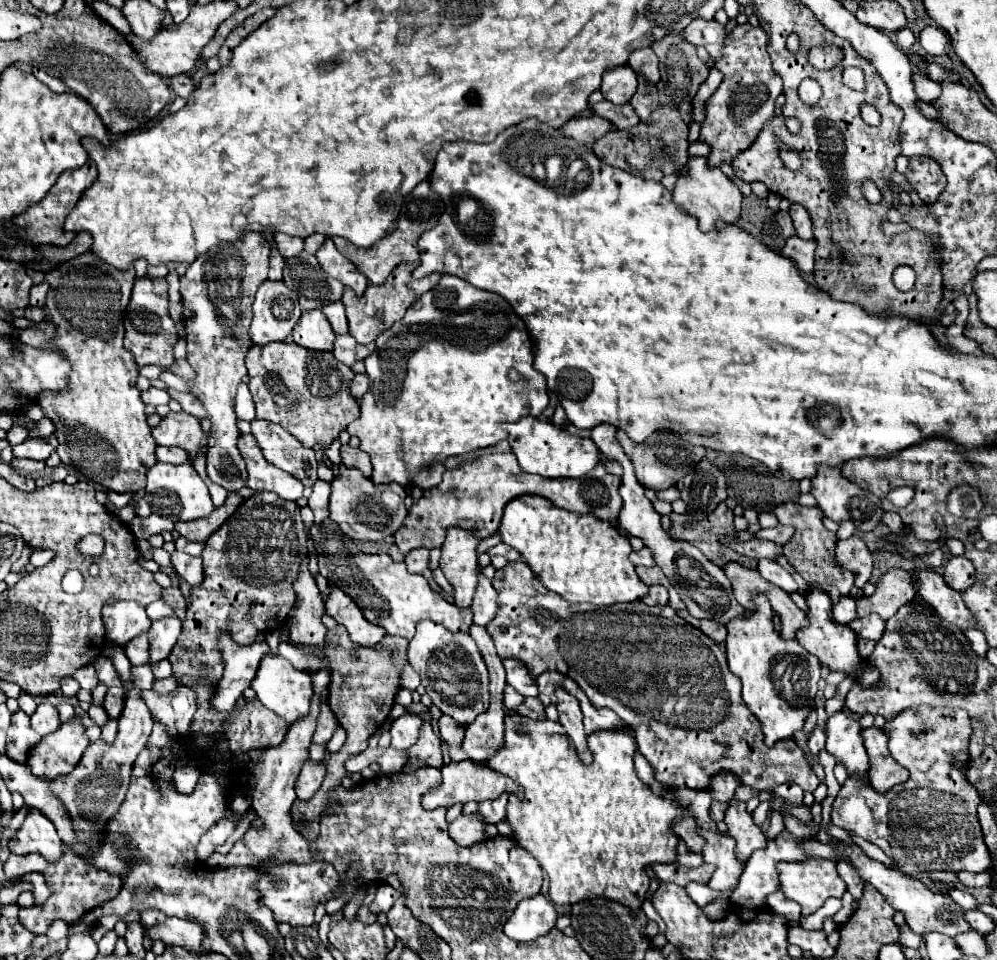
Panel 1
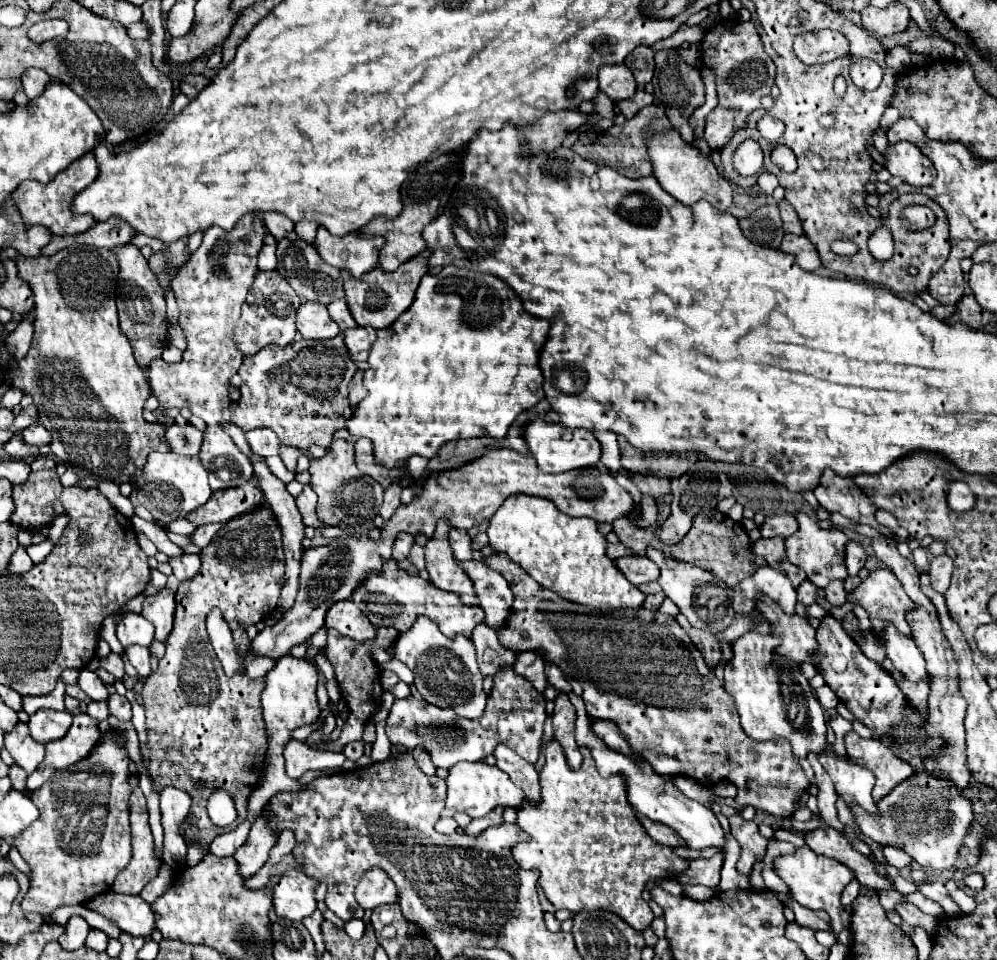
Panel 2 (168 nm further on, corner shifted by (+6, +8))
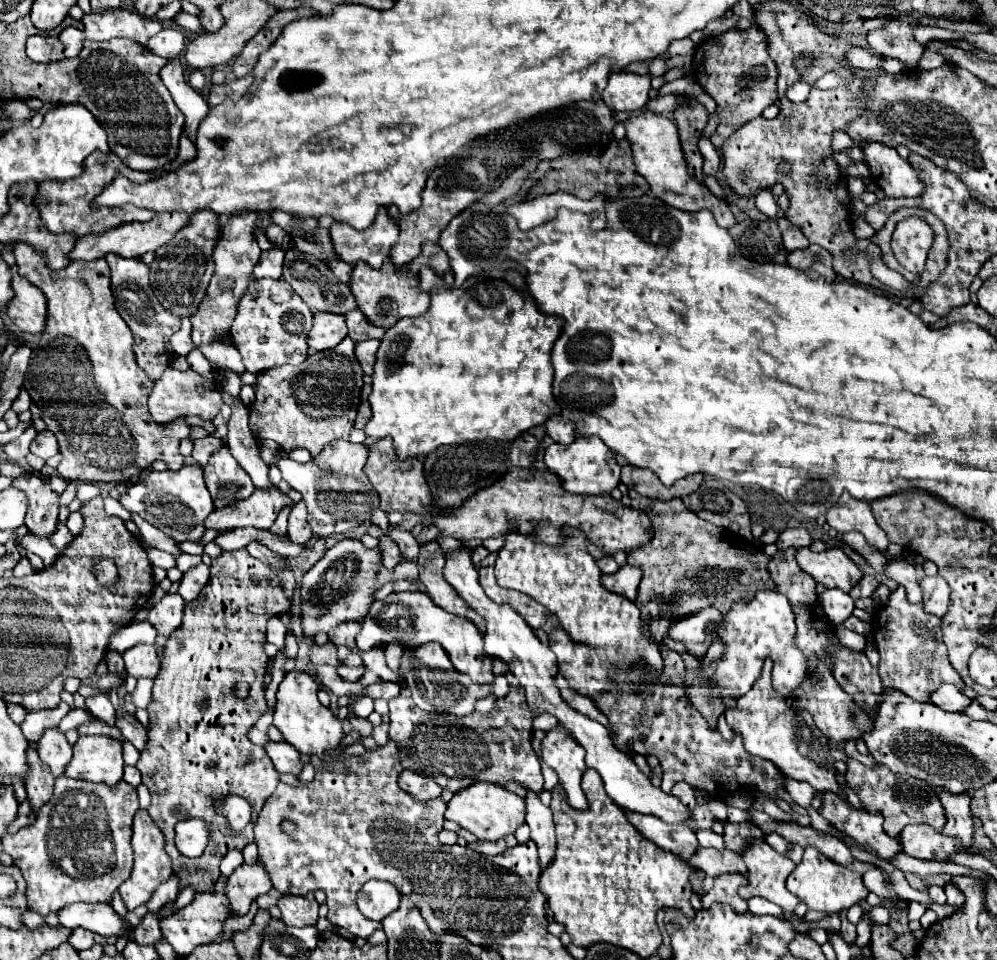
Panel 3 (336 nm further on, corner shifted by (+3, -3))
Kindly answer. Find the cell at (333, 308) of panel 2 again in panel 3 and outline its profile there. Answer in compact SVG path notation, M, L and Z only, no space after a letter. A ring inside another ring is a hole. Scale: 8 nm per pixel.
M358 309L346 313L346 325L348 325L348 337L354 343L360 343L366 339L382 339L382 335L384 335L384 329L370 327L370 323L366 323L366 315L362 315L362 311L358 311Z

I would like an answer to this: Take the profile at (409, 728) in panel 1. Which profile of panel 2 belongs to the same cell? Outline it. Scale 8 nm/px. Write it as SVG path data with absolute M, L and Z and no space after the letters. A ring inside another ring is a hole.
M503 668L493 676L493 690L489 696L493 696L493 702L487 702L485 714L481 718L467 720L451 714L447 716L447 722L443 710L427 706L427 702L419 698L409 696L405 700L395 700L387 718L387 738L391 744L401 744L407 748L423 746L431 754L433 764L439 768L451 768L461 760L479 762L483 756L493 754L493 748L499 742L513 748L527 762L535 764L543 736L545 698L531 686L531 682L517 676L513 668ZM417 728L421 728L421 736L417 734Z

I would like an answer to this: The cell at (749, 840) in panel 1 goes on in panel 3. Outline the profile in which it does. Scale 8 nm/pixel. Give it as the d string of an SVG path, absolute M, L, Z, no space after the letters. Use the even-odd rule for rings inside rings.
M752 841L744 853L744 861L748 865L748 885L740 887L740 897L748 901L758 895L794 913L800 901L784 885L786 877L794 871L794 863L764 841Z

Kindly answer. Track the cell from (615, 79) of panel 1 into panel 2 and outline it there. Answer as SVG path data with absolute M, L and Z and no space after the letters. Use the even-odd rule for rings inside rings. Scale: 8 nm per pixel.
M611 64L599 70L599 90L617 102L631 98L637 90L637 82L625 64Z

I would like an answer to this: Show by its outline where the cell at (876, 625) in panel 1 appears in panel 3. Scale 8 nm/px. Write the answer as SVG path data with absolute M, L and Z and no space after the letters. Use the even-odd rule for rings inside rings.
M942 685L938 691L932 693L932 703L950 713L964 713L964 709L972 703L972 699L966 697L962 691L958 691L954 685Z

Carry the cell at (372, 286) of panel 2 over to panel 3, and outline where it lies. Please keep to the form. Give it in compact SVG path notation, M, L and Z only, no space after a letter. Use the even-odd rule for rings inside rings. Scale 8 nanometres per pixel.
M356 263L352 271L352 295L356 297L358 309L368 317L372 325L378 327L392 327L402 317L414 317L424 313L430 307L430 297L418 289L414 283L418 277L410 273L396 273L396 271L382 271L372 269L368 263Z

